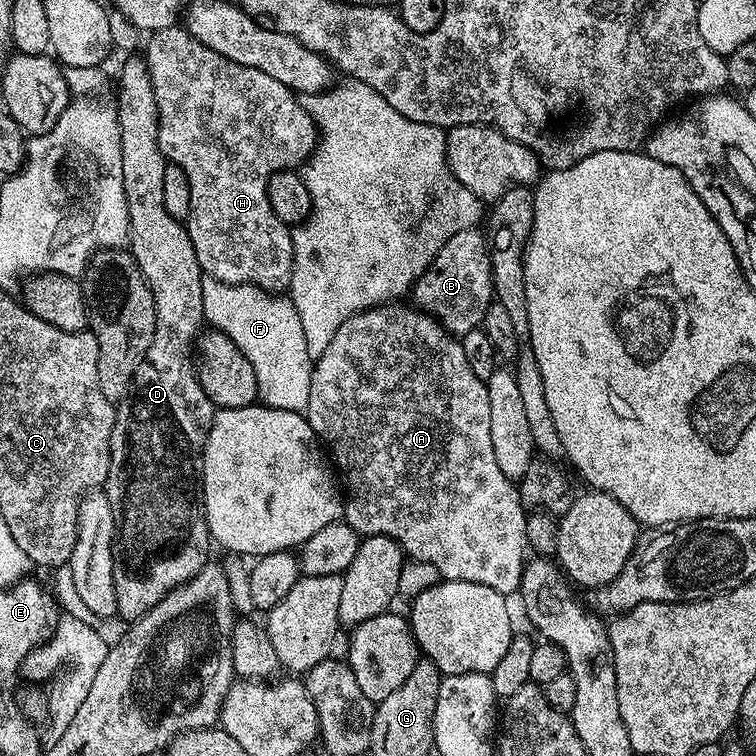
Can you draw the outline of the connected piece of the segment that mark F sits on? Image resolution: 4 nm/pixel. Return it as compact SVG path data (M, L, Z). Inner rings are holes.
M202 275L202 306L205 321L215 331L224 332L234 342L234 346L242 350L250 366L254 366L259 399L269 408L307 413L314 358L306 350L306 334L302 334L302 321L298 318L298 310L292 305L291 299L264 292L253 284L223 284L213 276Z

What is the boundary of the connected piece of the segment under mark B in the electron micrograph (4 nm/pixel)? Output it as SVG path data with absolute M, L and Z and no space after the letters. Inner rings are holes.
M479 227L454 234L454 238L450 238L450 242L438 250L432 265L412 285L411 303L457 338L477 331L484 323L486 310L494 302L489 251L485 233Z

